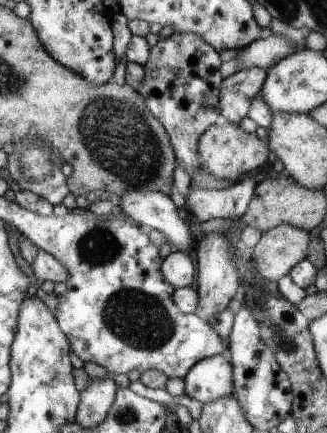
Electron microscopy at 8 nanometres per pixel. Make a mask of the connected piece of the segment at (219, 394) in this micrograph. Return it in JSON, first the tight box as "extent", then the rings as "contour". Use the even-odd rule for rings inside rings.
{"extent":[184,355,233,403],"contour":[[[213,355],[202,359],[184,378],[185,396],[205,403],[227,399],[233,393],[233,365],[228,355]]]}

